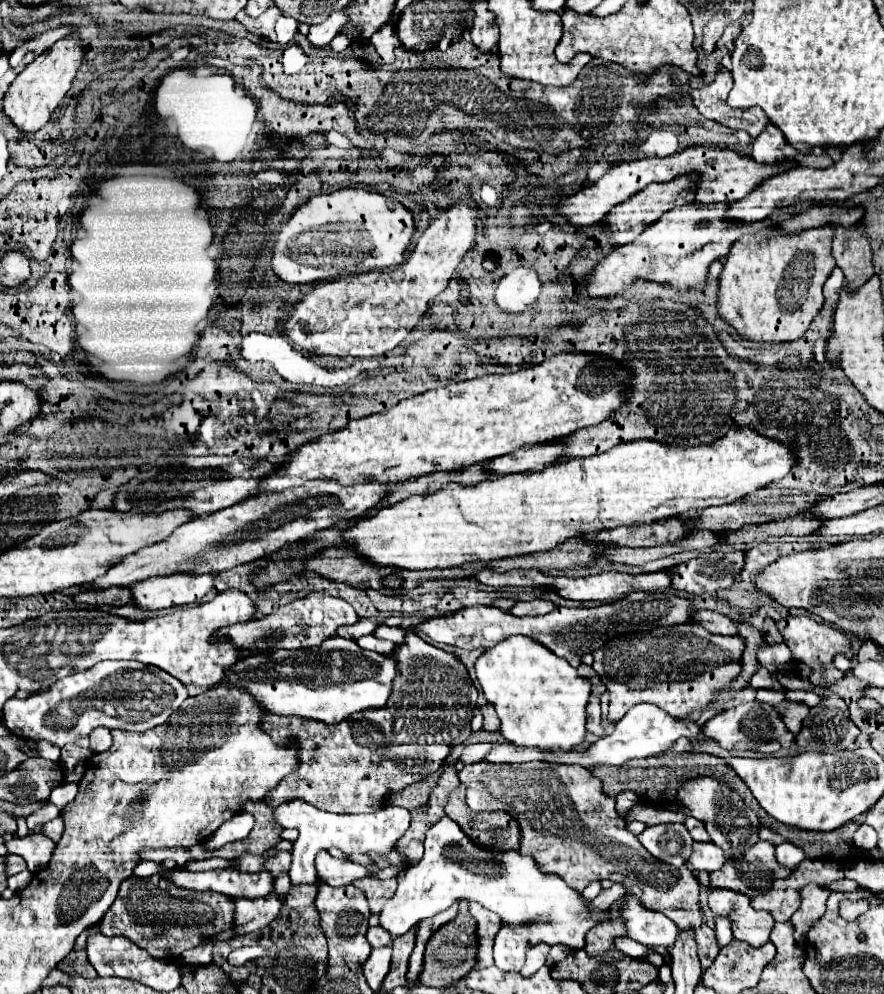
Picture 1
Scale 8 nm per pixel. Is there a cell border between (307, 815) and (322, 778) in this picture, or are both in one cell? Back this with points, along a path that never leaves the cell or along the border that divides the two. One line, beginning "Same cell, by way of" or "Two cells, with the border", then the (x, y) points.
Two cells, with the border (273, 808), (285, 802), (304, 800), (311, 804), (311, 806), (319, 808), (319, 810), (326, 810), (335, 814), (362, 814), (381, 810), (387, 804)

